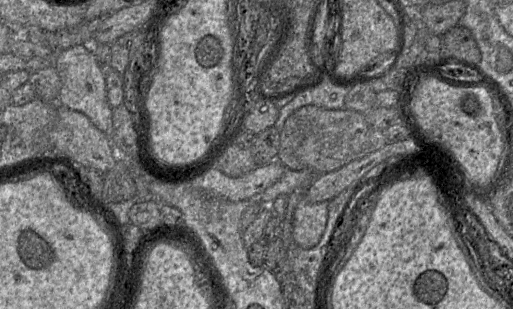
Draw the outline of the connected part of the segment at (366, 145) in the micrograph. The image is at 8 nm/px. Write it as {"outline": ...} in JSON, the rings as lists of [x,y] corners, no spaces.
{"outline":[[[307,105],[287,118],[280,132],[276,160],[293,171],[310,170],[323,174],[377,151],[386,144],[387,138],[383,131],[371,127],[363,113],[349,109],[327,110]]]}

